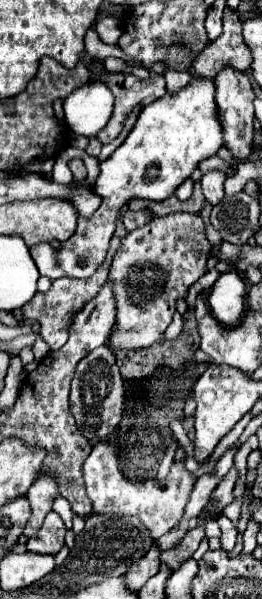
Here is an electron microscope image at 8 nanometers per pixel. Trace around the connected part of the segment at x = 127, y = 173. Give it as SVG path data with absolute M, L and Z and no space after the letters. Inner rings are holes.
M193 78L189 86L177 94L165 94L165 98L145 106L125 142L105 162L99 164L99 176L93 184L93 194L101 198L101 206L93 212L93 216L85 218L79 214L77 230L69 240L63 242L61 252L55 252L49 244L35 244L31 248L31 256L41 276L47 276L49 280L63 276L89 278L105 260L109 240L117 226L119 210L135 198L155 202L169 198L193 174L201 160L217 154L221 144L223 130L217 118L215 86L211 80ZM79 256L85 258L83 268L77 266Z

